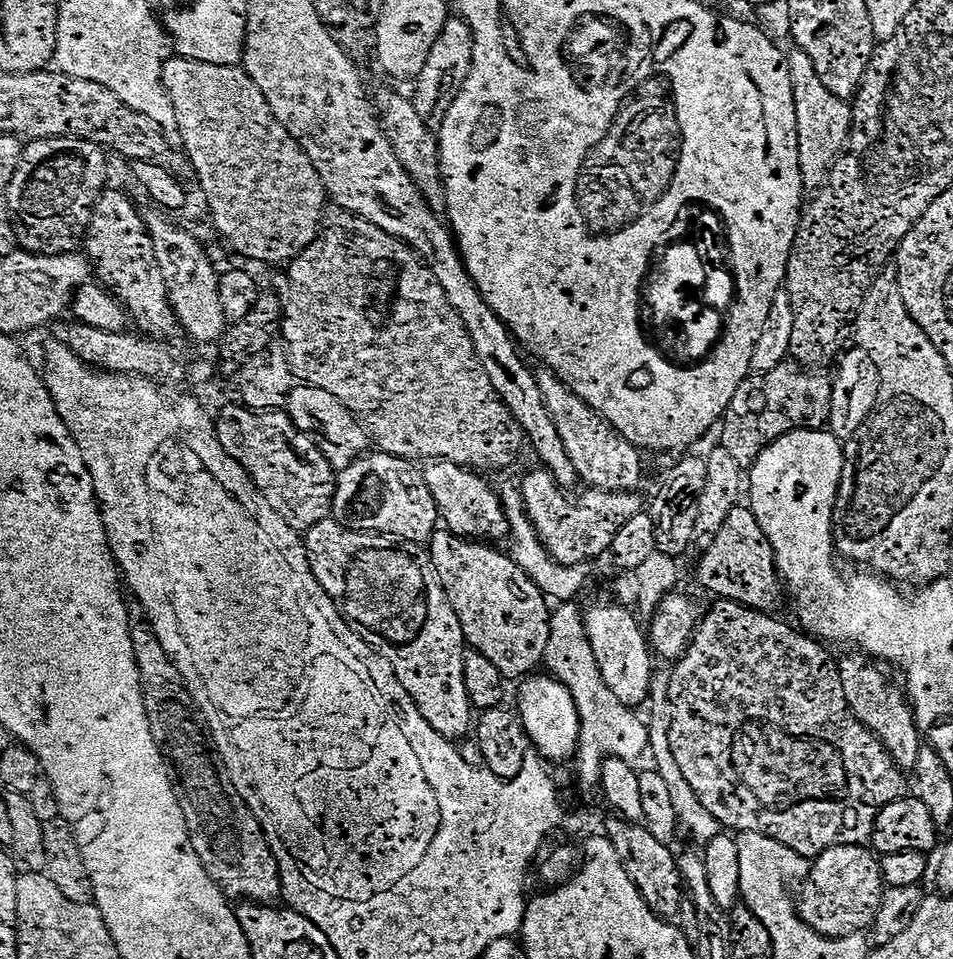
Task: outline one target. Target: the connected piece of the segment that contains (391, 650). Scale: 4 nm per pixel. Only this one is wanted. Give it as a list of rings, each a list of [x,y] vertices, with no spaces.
[[[424,626],[422,636],[434,638],[416,638],[416,636],[382,636],[373,650],[396,671],[396,680],[404,687],[406,694],[430,722],[430,726],[447,740],[460,742],[464,735],[469,735],[474,724],[474,705],[468,698],[468,688],[464,685],[464,666],[466,663],[466,641],[462,626]]]

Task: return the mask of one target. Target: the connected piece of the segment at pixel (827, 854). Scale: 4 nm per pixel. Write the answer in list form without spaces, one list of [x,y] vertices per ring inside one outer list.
[[[838,845],[819,853],[811,861],[812,873],[804,884],[800,904],[798,900],[798,915],[815,932],[848,938],[877,919],[886,885],[880,874],[879,859],[868,851],[867,847],[858,845]]]

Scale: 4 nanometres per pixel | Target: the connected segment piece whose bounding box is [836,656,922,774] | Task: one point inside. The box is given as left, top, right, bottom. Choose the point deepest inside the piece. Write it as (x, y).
(874, 702)

